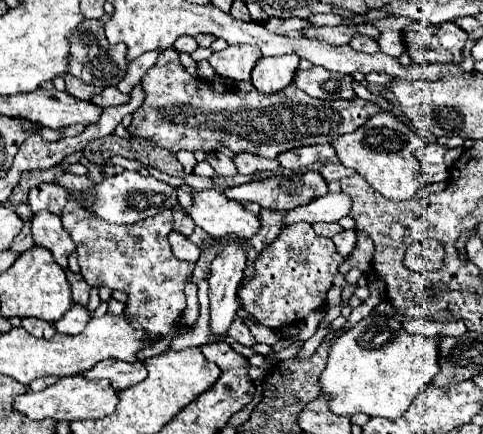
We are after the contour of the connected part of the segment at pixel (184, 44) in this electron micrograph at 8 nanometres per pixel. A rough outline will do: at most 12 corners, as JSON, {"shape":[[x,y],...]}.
{"shape":[[180,37],[174,49],[182,53],[192,53],[198,43],[194,37]]}

